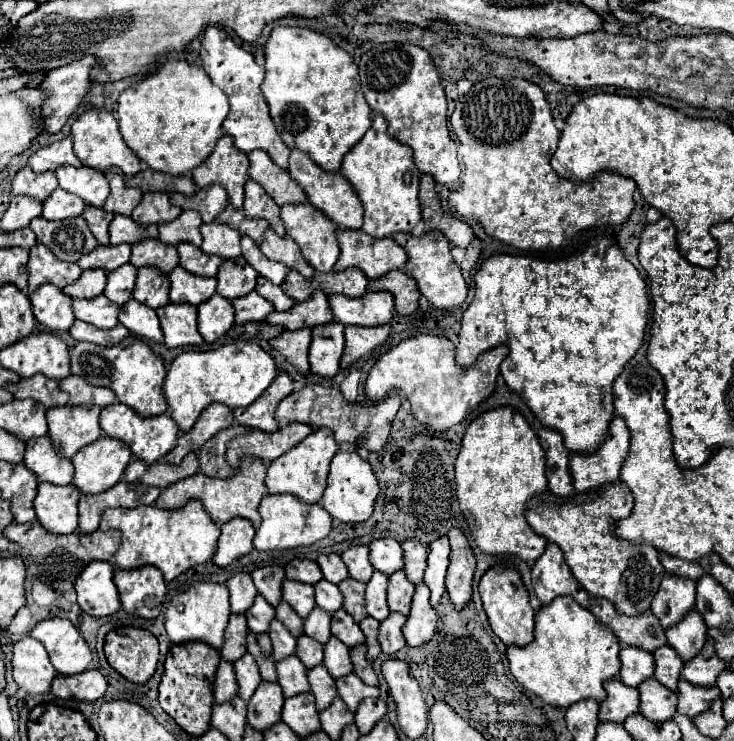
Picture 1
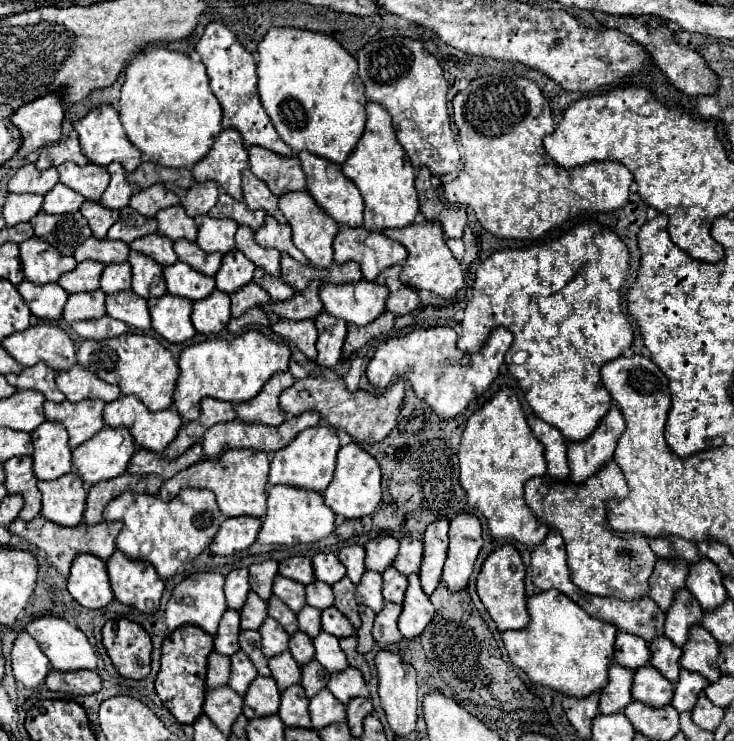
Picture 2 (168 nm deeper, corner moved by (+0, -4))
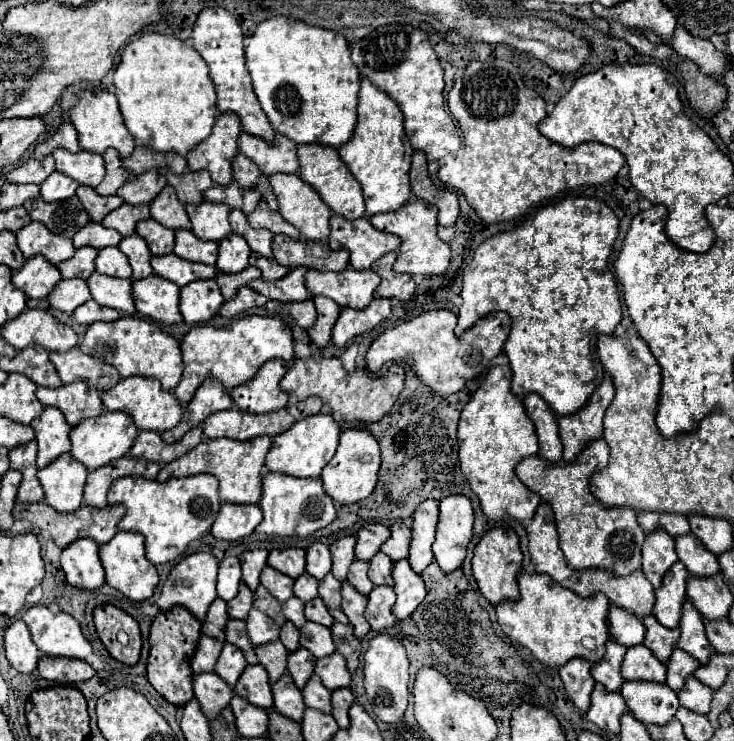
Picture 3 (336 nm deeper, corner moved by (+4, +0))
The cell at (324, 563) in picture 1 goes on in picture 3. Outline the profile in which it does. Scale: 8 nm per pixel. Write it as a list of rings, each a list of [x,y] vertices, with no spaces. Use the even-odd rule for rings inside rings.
[[[314,542],[306,550],[306,572],[312,574],[316,580],[322,580],[330,572],[330,566],[332,566],[332,554],[328,546],[322,542]]]

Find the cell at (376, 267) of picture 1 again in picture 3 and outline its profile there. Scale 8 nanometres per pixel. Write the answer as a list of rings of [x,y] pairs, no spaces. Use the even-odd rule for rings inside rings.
[[[344,216],[330,218],[330,238],[328,244],[332,250],[348,250],[350,266],[354,270],[368,270],[372,262],[388,252],[396,252],[400,248],[400,238],[394,234],[380,232],[372,228],[366,216],[356,220],[346,220]]]

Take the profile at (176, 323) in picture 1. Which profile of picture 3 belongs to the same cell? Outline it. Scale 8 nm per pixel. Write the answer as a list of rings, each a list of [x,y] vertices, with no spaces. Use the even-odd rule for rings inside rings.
[[[156,274],[132,282],[132,294],[136,298],[136,310],[164,326],[176,326],[182,322],[180,314],[180,288]]]

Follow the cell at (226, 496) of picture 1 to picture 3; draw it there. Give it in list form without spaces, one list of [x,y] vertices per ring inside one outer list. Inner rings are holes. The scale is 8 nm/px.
[[[260,436],[250,442],[236,442],[230,438],[214,438],[206,440],[200,446],[196,446],[192,452],[176,458],[174,462],[162,466],[156,480],[166,482],[170,478],[182,478],[182,476],[196,476],[196,474],[212,474],[218,478],[220,488],[220,500],[228,504],[258,504],[262,498],[262,466],[266,460],[266,454],[270,450],[270,438]]]

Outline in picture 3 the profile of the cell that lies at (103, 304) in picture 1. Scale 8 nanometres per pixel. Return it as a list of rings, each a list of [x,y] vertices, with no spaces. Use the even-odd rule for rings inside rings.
[[[72,278],[72,280],[60,280],[52,290],[52,294],[48,296],[48,302],[56,310],[72,314],[80,304],[86,304],[90,298],[92,296],[88,284],[80,278]]]

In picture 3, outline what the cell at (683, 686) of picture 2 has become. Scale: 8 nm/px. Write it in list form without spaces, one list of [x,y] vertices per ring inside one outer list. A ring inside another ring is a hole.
[[[674,648],[672,658],[668,662],[668,678],[666,678],[666,684],[674,692],[680,692],[680,688],[684,688],[686,678],[692,676],[696,672],[696,668],[700,668],[700,664],[692,656],[688,656],[686,652],[682,652],[680,648]]]

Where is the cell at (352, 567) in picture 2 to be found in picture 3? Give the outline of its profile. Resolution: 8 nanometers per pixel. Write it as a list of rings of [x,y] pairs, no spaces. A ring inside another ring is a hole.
[[[346,536],[346,538],[340,538],[336,540],[332,546],[330,546],[330,552],[332,552],[332,574],[340,580],[340,582],[346,582],[346,574],[348,574],[348,568],[350,564],[356,560],[354,556],[354,546],[356,546],[356,538],[354,536]]]

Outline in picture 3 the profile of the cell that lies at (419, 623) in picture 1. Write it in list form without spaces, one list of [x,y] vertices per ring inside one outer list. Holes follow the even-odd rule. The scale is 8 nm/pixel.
[[[408,560],[396,562],[392,576],[394,576],[394,592],[396,592],[396,604],[394,604],[392,612],[398,620],[408,620],[426,596],[424,582],[410,568]]]

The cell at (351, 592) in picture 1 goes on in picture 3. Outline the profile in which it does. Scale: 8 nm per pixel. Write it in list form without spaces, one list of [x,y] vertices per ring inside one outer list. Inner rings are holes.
[[[328,574],[320,586],[318,586],[318,592],[320,592],[320,598],[324,600],[326,608],[330,610],[330,614],[334,616],[334,620],[342,622],[342,624],[348,624],[348,618],[344,616],[342,608],[340,608],[340,602],[342,602],[342,596],[340,596],[340,588],[342,588],[342,582],[338,582],[332,574]]]

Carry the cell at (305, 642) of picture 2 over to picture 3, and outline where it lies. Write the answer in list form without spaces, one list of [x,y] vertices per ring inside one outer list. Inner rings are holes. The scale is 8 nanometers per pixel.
[[[286,622],[280,630],[280,642],[286,646],[288,652],[296,652],[296,648],[300,648],[300,630],[292,624],[292,622]]]

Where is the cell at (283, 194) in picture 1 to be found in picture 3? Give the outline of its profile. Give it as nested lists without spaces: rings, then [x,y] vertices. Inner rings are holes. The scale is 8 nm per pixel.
[[[240,134],[238,148],[244,156],[248,156],[264,176],[272,174],[296,174],[298,172],[298,158],[296,158],[296,144],[282,134],[276,134],[276,144],[268,144],[258,136]]]

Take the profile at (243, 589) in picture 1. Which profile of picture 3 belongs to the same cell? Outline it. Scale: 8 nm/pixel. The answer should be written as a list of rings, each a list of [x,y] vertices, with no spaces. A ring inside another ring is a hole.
[[[228,556],[220,562],[220,570],[218,570],[218,596],[222,600],[232,600],[238,592],[240,586],[240,576],[242,576],[242,568],[240,568],[240,560],[236,556]]]

